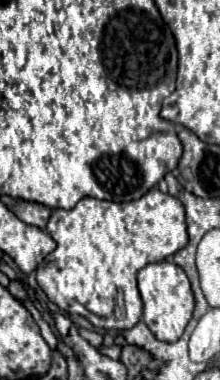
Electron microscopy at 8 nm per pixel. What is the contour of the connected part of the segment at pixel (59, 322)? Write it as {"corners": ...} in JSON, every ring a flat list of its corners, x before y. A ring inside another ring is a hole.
{"corners":[[54,313,52,315,56,328,61,336,66,336,69,332,69,328,72,325,71,319,64,314]]}

